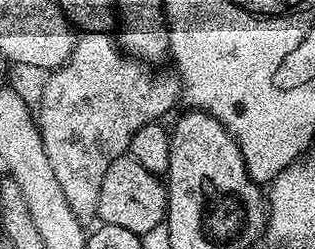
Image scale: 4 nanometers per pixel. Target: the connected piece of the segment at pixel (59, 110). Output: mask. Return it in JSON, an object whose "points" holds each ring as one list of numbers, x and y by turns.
{"points":[[81,33,67,63,46,76,49,78,41,89,41,113,36,114,43,147,47,151,47,159,51,159,55,179,59,179,63,187,63,195,67,195,67,203,71,203,71,211,75,211,83,223,96,218,103,175,115,159,128,154,135,131,160,122,161,116,171,112,177,101,179,105,182,100,181,79,177,73,168,73,165,69,153,73,153,69,152,64,121,52,118,42,108,33]]}

